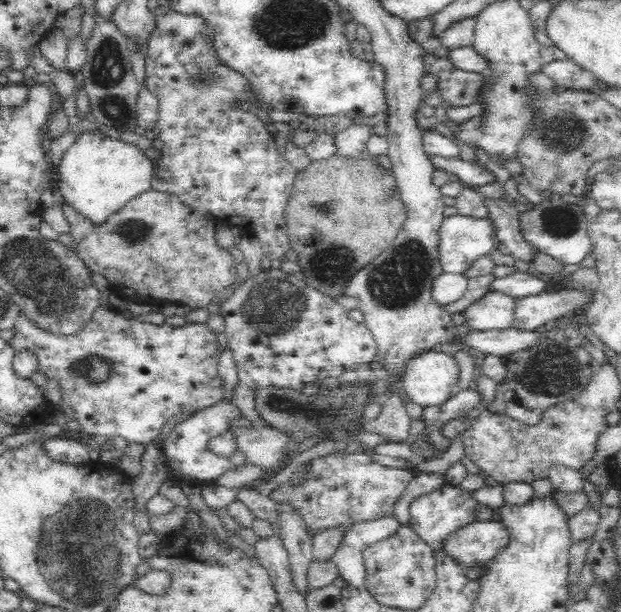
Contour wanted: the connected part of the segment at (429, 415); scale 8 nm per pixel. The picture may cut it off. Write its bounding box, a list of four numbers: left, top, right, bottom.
[420,386,481,454]

